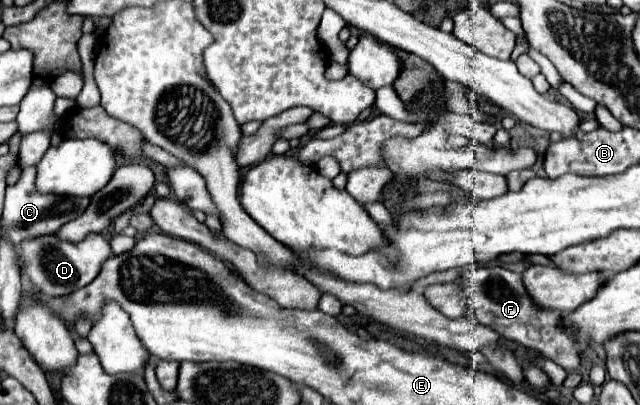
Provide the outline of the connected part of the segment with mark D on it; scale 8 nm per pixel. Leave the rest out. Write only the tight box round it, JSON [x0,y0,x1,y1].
[19,234,111,298]

